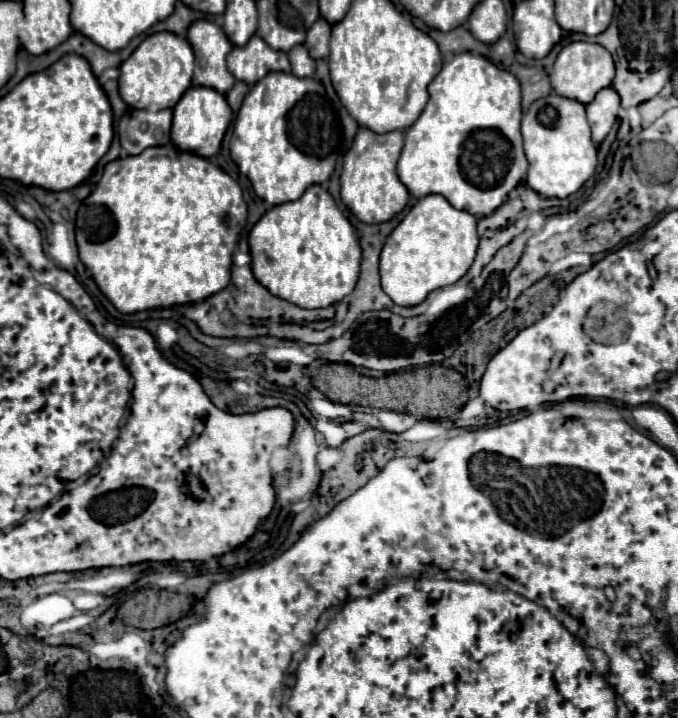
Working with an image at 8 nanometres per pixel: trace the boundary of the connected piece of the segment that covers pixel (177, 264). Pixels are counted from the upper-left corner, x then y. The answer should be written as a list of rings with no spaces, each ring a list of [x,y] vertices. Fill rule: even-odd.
[[[174,145],[148,147],[140,155],[110,161],[96,189],[82,201],[76,217],[80,259],[90,269],[100,291],[120,313],[202,301],[224,289],[230,281],[232,249],[238,231],[226,217],[228,209],[240,203],[240,185],[208,159]]]

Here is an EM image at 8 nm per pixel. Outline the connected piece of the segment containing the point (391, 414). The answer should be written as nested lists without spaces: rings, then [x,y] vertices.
[[[382,411],[382,430],[386,432],[391,431],[406,431],[411,428],[420,417],[402,414],[394,411]]]

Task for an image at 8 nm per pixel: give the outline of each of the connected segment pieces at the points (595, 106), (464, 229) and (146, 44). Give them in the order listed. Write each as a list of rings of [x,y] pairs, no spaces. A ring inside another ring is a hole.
[[[612,87],[600,89],[600,93],[596,93],[594,101],[590,101],[586,105],[594,143],[600,143],[608,135],[608,131],[612,129],[612,125],[616,121],[618,109],[620,109],[620,97]]]
[[[426,195],[418,199],[418,203],[386,237],[380,255],[382,289],[396,305],[418,305],[430,291],[456,283],[470,269],[476,247],[476,217],[454,209],[440,195]]]
[[[162,31],[146,37],[138,49],[120,65],[120,97],[134,109],[172,109],[190,87],[194,53],[186,39]]]

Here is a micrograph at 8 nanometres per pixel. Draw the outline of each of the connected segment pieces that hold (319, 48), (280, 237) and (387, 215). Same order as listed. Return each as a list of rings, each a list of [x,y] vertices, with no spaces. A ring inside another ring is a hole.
[[[322,17],[308,29],[308,37],[304,45],[312,53],[312,59],[324,59],[328,57],[328,37],[330,37],[330,23]]]
[[[310,185],[296,201],[266,211],[248,235],[254,277],[276,297],[304,309],[338,303],[352,293],[360,273],[360,243],[354,227],[322,185]]]
[[[360,129],[354,137],[352,147],[344,155],[342,161],[342,175],[340,175],[340,187],[342,187],[342,201],[362,223],[382,223],[390,221],[396,213],[400,213],[408,203],[408,189],[396,175],[396,161],[400,157],[404,145],[404,133],[402,131],[390,131],[390,133],[374,133],[370,129]]]

